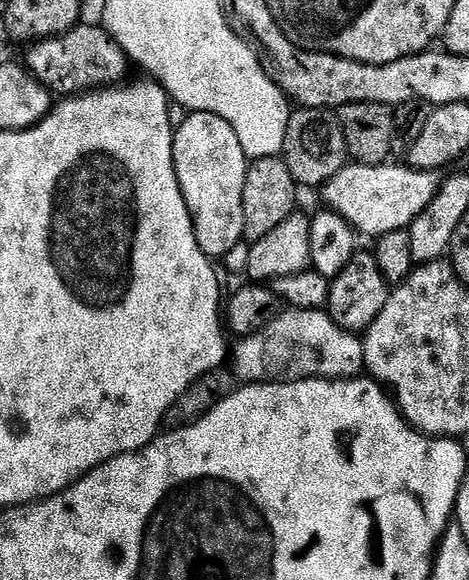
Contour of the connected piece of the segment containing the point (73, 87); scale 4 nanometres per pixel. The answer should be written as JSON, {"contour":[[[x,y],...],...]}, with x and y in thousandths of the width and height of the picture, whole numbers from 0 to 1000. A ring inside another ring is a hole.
{"contour":[[[173,40],[147,57],[62,76],[60,93],[47,105],[70,136],[87,140],[104,157],[130,169],[194,160],[262,141],[264,124],[277,117],[275,102],[247,66],[232,60],[228,50],[205,43]]]}

